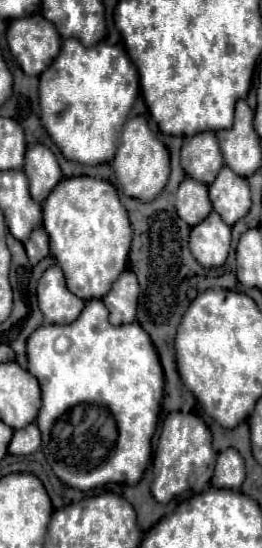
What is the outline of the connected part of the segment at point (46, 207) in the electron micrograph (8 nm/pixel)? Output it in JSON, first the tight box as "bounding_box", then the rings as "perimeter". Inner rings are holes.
{"bounding_box":[42,178,132,300],"perimeter":[[[64,178],[42,204],[44,228],[50,236],[50,250],[66,274],[70,292],[82,300],[104,298],[114,280],[126,270],[132,228],[128,212],[118,202],[116,188],[100,178]]]}

